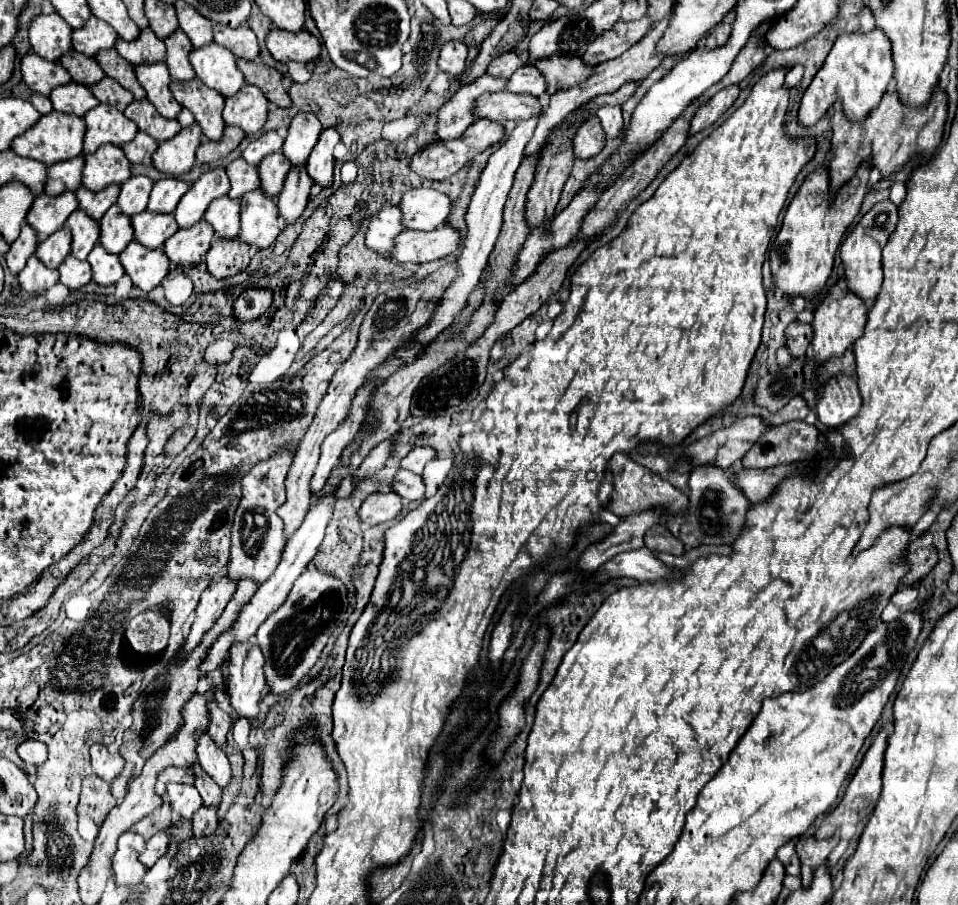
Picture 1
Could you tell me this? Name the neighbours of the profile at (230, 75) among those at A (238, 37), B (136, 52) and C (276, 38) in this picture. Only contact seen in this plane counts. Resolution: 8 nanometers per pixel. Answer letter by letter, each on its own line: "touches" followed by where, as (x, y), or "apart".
A: touches (226, 47)
B: apart
C: apart

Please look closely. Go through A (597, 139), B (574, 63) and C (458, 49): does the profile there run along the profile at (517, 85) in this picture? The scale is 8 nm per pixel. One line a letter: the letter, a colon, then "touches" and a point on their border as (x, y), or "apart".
A: apart
B: touches (541, 76)
C: apart

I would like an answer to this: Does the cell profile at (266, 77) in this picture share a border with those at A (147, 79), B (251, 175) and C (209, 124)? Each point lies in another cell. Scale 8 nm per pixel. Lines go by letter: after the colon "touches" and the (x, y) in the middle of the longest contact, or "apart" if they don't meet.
A: apart
B: apart
C: apart

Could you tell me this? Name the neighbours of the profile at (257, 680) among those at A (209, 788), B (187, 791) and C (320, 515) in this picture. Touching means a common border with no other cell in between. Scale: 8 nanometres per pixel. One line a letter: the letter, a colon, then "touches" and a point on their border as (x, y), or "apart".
A: apart
B: apart
C: touches (231, 645)

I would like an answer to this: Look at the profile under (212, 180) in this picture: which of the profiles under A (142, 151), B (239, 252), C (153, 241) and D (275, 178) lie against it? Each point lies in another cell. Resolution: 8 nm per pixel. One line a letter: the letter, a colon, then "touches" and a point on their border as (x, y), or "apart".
A: apart
B: apart
C: touches (175, 220)
D: apart

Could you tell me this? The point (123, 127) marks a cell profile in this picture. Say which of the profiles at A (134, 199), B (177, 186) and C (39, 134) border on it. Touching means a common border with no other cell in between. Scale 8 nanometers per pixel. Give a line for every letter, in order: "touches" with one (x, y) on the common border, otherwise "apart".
A: apart
B: apart
C: touches (84, 133)

